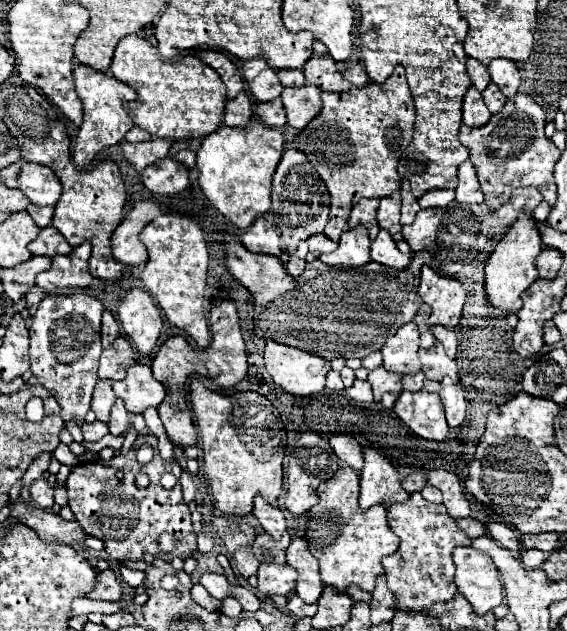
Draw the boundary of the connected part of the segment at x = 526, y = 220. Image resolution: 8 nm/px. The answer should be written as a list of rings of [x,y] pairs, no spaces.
[[[520,215],[520,219],[516,219],[516,223],[512,223],[510,231],[500,239],[500,243],[496,245],[496,249],[490,255],[486,269],[484,269],[488,301],[502,315],[520,311],[520,307],[522,307],[520,295],[538,279],[534,261],[540,255],[540,251],[542,251],[542,239],[540,239],[540,229],[536,225],[534,215]]]

